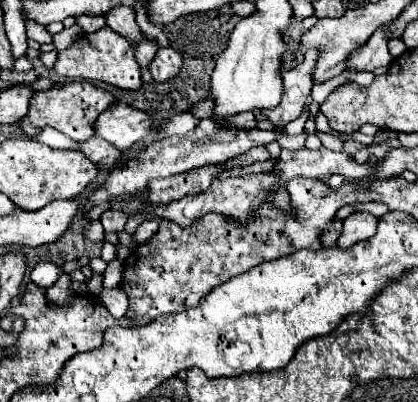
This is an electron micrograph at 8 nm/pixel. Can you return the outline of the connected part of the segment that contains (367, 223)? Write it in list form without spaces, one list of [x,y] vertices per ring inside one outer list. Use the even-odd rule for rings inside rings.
[[[353,212],[343,220],[343,232],[337,240],[337,248],[349,250],[353,244],[369,240],[375,234],[377,218],[369,212]]]

